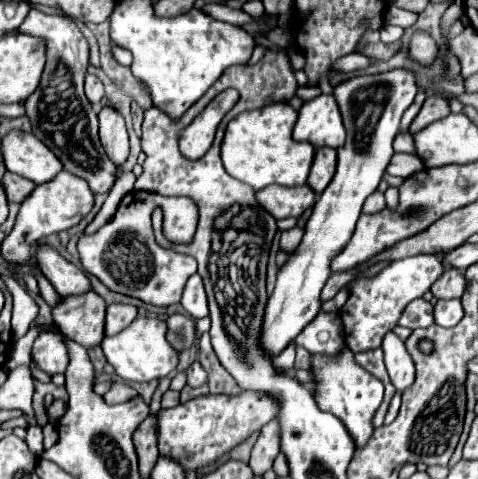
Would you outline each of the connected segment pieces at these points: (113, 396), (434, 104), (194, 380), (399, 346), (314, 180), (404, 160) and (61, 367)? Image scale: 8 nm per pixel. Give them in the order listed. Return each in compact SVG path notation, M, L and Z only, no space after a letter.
M115 382L115 384L111 386L111 390L109 390L103 398L105 398L107 404L119 404L119 402L127 402L127 400L131 400L131 398L135 398L135 396L137 396L137 390L133 390L129 384L125 384L125 382Z
M427 96L421 112L417 114L417 118L413 120L413 124L409 126L409 132L411 134L417 134L419 130L423 130L425 126L445 118L451 114L451 108L449 108L449 102L443 100L443 98L435 98L435 96Z
M195 360L187 370L187 384L191 386L191 388L197 388L197 386L203 386L203 384L207 384L207 372L203 370L203 366Z
M387 332L383 336L381 348L385 354L385 366L393 386L397 388L397 392L405 392L415 382L415 366L403 346L403 340L399 340L393 332Z
M319 148L315 152L315 160L313 160L313 168L311 168L307 184L317 194L321 194L327 188L327 184L331 182L333 174L335 174L335 166L337 166L337 150L333 150L333 148Z
M393 154L391 162L387 166L387 174L409 178L411 174L415 174L423 168L425 168L425 164L417 154Z
M41 332L33 344L31 360L39 370L47 372L49 376L63 374L69 358L67 358L67 348L61 336L55 332Z

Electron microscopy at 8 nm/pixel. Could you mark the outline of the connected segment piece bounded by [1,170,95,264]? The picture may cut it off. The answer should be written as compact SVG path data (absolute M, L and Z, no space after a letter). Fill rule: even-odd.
M63 170L59 176L55 176L55 180L39 184L31 192L31 196L21 204L15 228L1 244L1 254L11 262L25 264L29 258L29 246L35 240L45 238L49 234L59 234L61 230L69 230L77 226L93 210L93 206L95 206L95 194L91 192L89 184L83 178Z

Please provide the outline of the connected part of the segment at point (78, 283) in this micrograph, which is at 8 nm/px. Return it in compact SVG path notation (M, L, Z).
M41 246L37 260L45 278L53 284L59 296L83 296L91 290L91 282L83 270L65 260L49 246Z

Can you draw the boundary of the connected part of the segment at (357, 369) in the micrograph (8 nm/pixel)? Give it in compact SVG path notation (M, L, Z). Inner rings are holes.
M347 348L337 358L327 358L327 356L315 354L311 358L311 368L313 368L315 378L317 378L317 388L315 388L317 406L323 412L331 412L333 416L337 416L345 424L347 432L351 434L355 448L361 450L369 442L369 438L373 436L373 430L375 430L373 416L375 416L375 412L383 400L381 380L371 376L359 364L355 364L353 352Z

